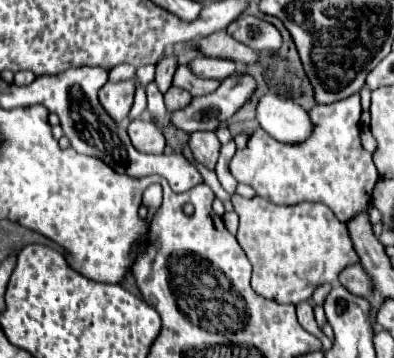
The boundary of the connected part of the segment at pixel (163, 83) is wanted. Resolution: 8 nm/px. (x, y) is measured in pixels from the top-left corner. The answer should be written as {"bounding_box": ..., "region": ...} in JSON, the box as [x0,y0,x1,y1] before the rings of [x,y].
{"bounding_box":[155,54,177,92],"region":[[[171,54],[171,56],[165,56],[159,64],[157,64],[157,72],[155,72],[155,84],[159,88],[159,92],[167,92],[169,86],[171,86],[171,80],[173,80],[173,74],[175,74],[175,68],[177,68],[177,58]]]}

